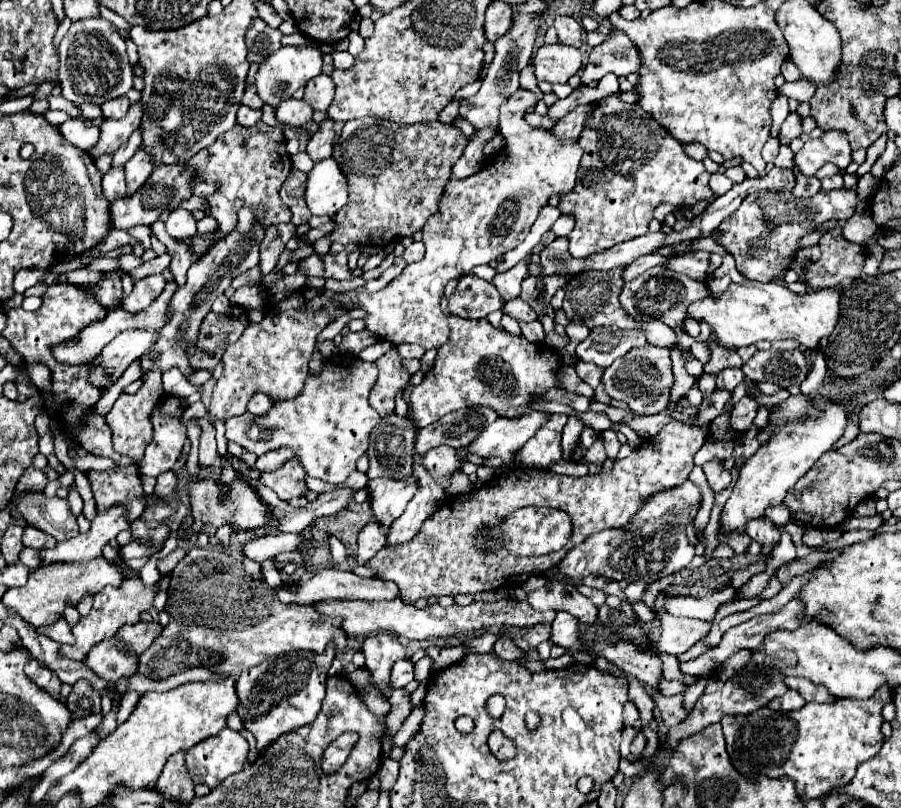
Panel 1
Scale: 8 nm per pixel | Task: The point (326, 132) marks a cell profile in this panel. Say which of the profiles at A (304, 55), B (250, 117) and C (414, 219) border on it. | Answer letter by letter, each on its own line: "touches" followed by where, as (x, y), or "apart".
A: apart
B: apart
C: touches (333, 146)

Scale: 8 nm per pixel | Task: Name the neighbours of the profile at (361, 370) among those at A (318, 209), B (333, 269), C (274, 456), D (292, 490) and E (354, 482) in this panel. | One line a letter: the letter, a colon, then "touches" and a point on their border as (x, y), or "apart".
A: apart
B: apart
C: touches (279, 447)
D: touches (303, 465)
E: touches (347, 477)

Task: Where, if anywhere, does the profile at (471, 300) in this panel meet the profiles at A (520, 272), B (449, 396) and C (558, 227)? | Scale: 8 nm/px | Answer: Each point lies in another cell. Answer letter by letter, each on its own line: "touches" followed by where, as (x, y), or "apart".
A: touches (498, 292)
B: touches (467, 317)
C: apart

